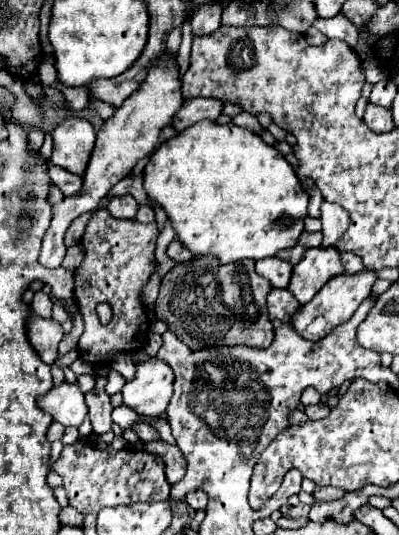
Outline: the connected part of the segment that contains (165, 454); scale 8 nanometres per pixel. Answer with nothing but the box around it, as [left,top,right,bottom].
[145,442,187,484]

